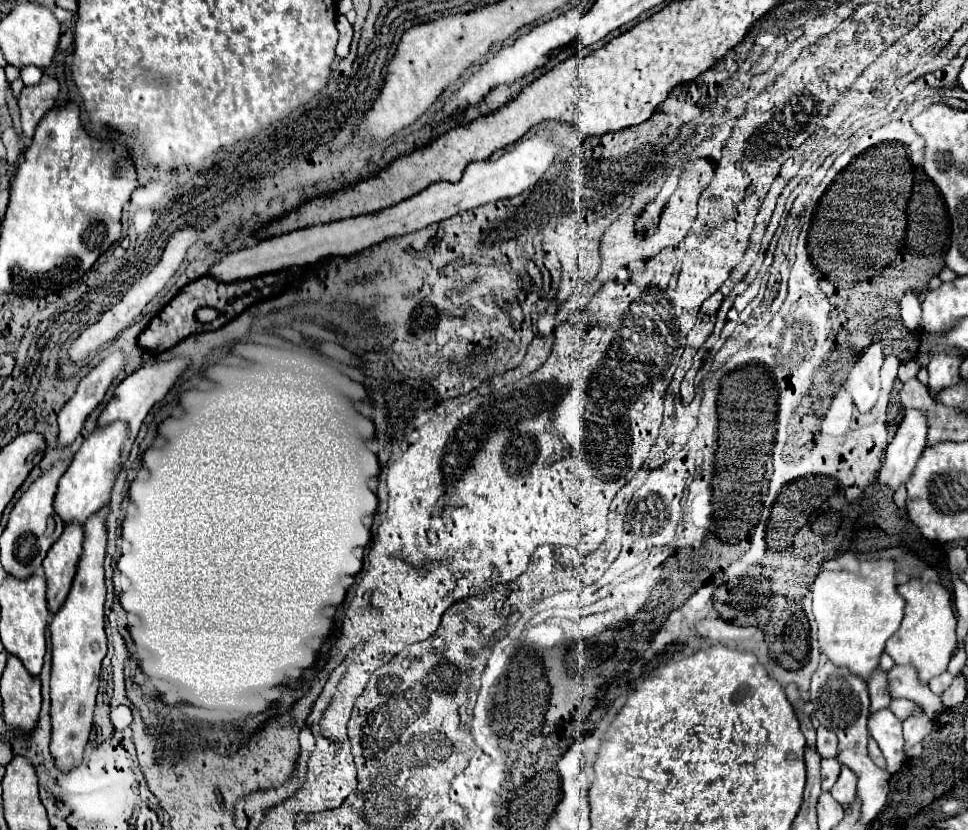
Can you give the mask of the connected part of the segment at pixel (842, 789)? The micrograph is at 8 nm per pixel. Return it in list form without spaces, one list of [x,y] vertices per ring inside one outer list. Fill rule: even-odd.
[[[842,765],[842,771],[840,771],[840,777],[838,781],[834,783],[832,787],[832,797],[840,803],[840,805],[850,805],[852,799],[856,797],[856,775],[846,767]]]

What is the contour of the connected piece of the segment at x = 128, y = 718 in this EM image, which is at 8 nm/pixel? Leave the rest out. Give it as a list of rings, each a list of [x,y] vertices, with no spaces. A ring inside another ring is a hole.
[[[112,709],[112,723],[116,729],[128,727],[132,723],[132,711],[128,709]]]

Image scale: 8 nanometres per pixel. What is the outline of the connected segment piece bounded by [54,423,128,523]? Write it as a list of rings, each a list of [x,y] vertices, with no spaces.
[[[112,423],[104,429],[96,429],[78,449],[70,467],[60,477],[54,497],[54,511],[64,523],[84,523],[104,503],[110,501],[110,491],[116,483],[116,467],[120,465],[120,449],[128,437],[126,423]]]

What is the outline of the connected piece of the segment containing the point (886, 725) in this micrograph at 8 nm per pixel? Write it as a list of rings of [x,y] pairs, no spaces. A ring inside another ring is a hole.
[[[880,709],[870,713],[868,717],[868,731],[876,739],[878,747],[886,757],[888,773],[894,775],[900,771],[904,763],[904,737],[902,737],[902,721],[894,717],[890,709]]]

